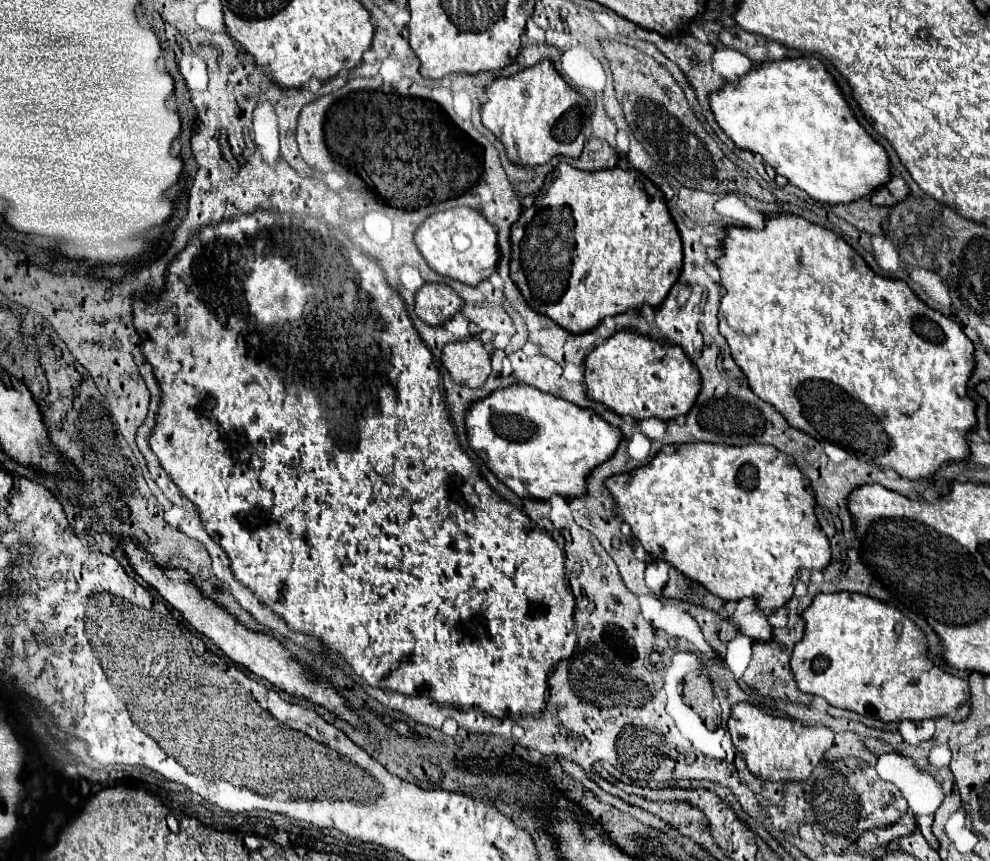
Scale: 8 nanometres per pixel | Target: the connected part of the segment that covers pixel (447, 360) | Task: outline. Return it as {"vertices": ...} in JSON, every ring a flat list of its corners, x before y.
{"vertices":[[478,339,448,343,442,349,442,365,448,369,452,381,466,387,482,387,490,375,490,355]]}

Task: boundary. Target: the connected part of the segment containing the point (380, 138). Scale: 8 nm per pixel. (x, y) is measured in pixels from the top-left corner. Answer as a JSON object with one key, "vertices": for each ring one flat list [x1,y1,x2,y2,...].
{"vertices":[[380,77,350,79,328,109,324,141,340,165,360,175,390,207,422,209,440,197,460,197,484,177,484,149,460,131,446,111,428,99,384,93]]}

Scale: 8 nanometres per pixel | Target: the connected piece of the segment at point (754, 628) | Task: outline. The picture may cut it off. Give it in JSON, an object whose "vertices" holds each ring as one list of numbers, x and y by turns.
{"vertices":[[744,599,736,605,732,621,736,623,740,633,748,635,754,641,768,641,772,637,772,629,766,621,766,615,750,599]]}

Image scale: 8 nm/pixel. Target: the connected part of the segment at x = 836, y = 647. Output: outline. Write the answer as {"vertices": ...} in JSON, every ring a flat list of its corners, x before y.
{"vertices":[[820,593,802,613,802,619,806,623,804,637,800,643,796,643,790,657,790,671,798,691,822,695,832,707,848,709,864,717,876,717,884,723,940,717,962,721,970,713,966,705,968,681,938,669,926,657,926,639,922,631,894,607,860,593]]}

